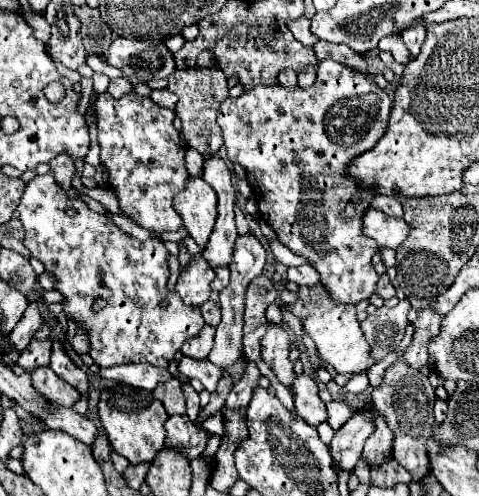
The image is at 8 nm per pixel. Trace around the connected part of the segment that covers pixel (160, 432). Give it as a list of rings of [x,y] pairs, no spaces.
[[[131,386],[109,388],[99,402],[99,418],[103,428],[107,430],[113,450],[125,456],[133,466],[141,462],[153,462],[157,452],[165,448],[167,432],[163,424],[169,414],[161,406],[161,402],[155,400],[153,394],[147,390],[133,390]]]

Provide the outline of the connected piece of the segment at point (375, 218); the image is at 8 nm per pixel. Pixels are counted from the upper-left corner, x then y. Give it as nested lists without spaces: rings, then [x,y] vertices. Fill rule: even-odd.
[[[369,208],[363,216],[363,234],[373,238],[377,246],[397,248],[407,238],[409,226],[405,226],[403,220],[381,214],[381,210]]]

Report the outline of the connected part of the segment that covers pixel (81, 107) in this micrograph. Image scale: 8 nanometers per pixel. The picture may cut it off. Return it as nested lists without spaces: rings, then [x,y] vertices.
[[[81,78],[81,99],[78,105],[78,111],[85,114],[89,105],[90,96],[93,91],[93,81],[91,78]]]

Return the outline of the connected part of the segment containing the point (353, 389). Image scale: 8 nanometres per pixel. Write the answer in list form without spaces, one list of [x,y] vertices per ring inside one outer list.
[[[355,374],[349,378],[349,382],[345,384],[345,390],[351,392],[351,394],[361,394],[365,388],[369,386],[369,380],[367,380],[367,374]]]

